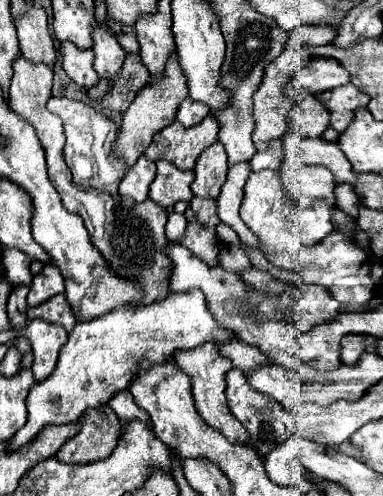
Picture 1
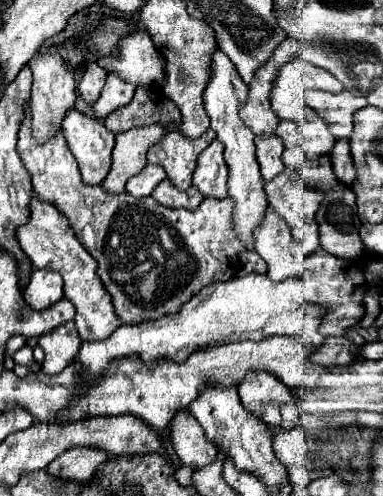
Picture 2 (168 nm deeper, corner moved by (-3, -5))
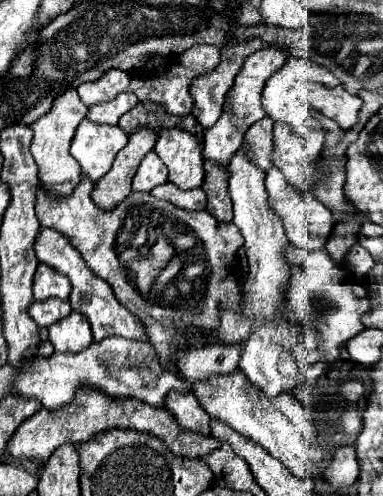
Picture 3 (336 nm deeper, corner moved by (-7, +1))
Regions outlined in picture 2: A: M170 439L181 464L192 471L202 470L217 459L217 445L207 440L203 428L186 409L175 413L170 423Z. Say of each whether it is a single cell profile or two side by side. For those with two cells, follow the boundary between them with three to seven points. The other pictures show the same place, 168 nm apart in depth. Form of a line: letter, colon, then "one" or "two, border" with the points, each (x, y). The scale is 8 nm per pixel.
A: one

